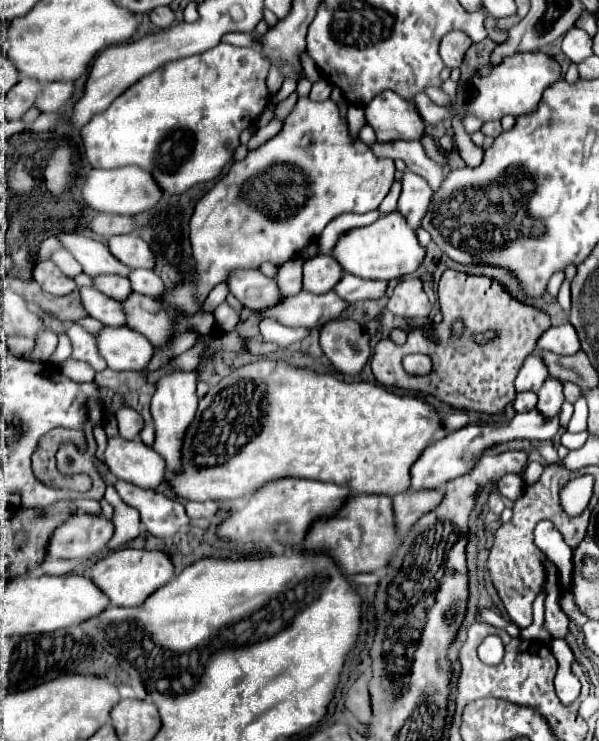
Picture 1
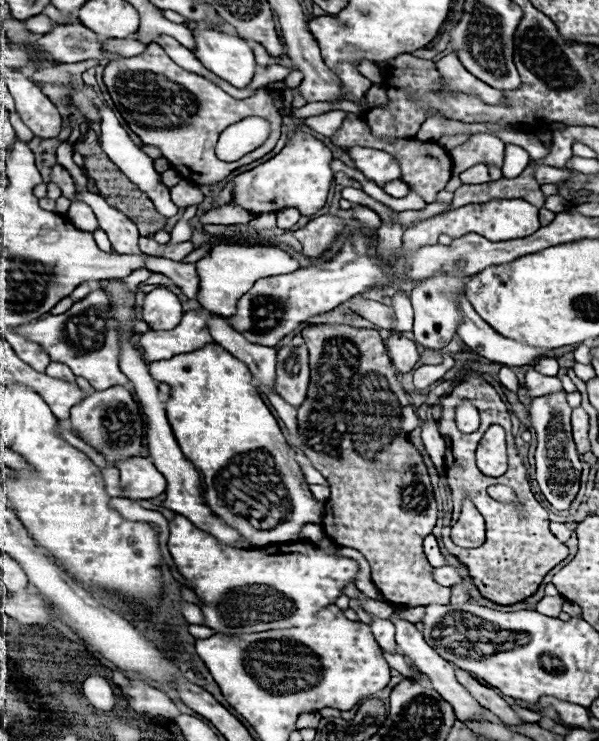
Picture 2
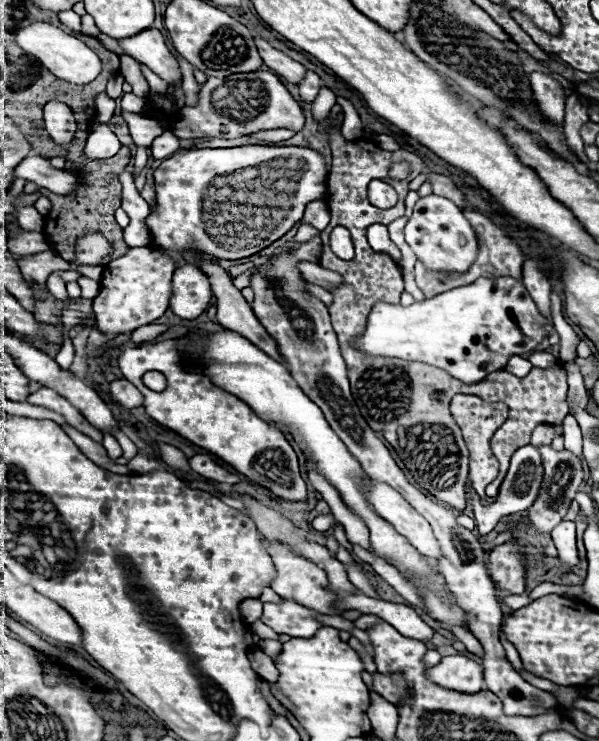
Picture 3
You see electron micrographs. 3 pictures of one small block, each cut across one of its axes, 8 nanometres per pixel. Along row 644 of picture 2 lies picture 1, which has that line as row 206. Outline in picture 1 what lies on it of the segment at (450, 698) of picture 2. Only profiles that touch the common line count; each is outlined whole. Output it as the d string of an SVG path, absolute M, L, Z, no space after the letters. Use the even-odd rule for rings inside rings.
M410 172L404 174L398 208L400 208L400 214L408 218L408 224L414 230L420 228L422 218L426 216L428 206L432 202L432 196L434 196L434 190L428 186L428 182L424 182L424 178Z

